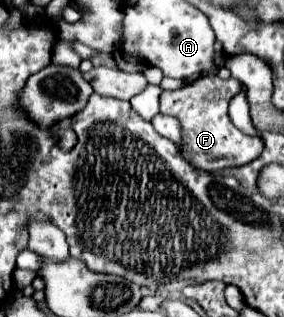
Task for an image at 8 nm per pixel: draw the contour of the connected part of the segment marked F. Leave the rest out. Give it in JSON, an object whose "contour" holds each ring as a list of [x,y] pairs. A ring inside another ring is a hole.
{"contour":[[[203,75],[193,83],[185,83],[177,91],[163,91],[161,113],[171,115],[181,125],[181,155],[193,167],[201,171],[221,171],[229,167],[241,167],[261,155],[261,137],[243,135],[227,115],[229,101],[239,93],[241,83],[233,77],[221,79],[217,75]]]}

